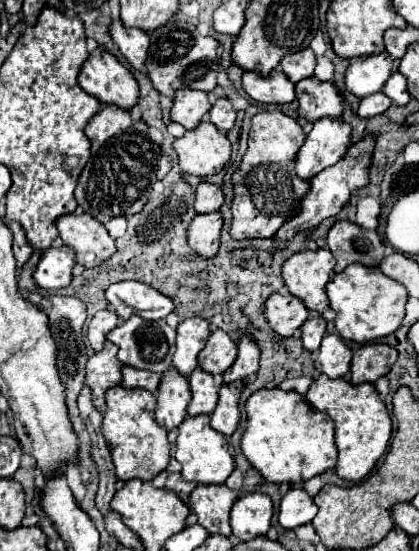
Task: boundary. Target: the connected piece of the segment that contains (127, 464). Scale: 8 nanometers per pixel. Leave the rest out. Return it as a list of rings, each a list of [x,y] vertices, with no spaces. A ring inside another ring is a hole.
[[[122,386],[106,390],[106,412],[102,420],[102,436],[108,442],[112,462],[116,466],[116,476],[120,480],[154,480],[170,460],[170,442],[168,430],[160,428],[154,422],[154,406],[156,398],[152,392],[144,388],[126,390]]]

